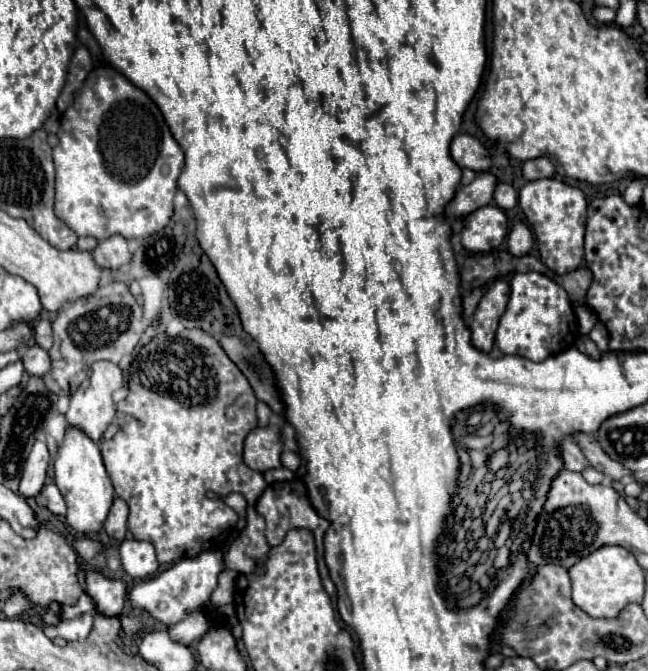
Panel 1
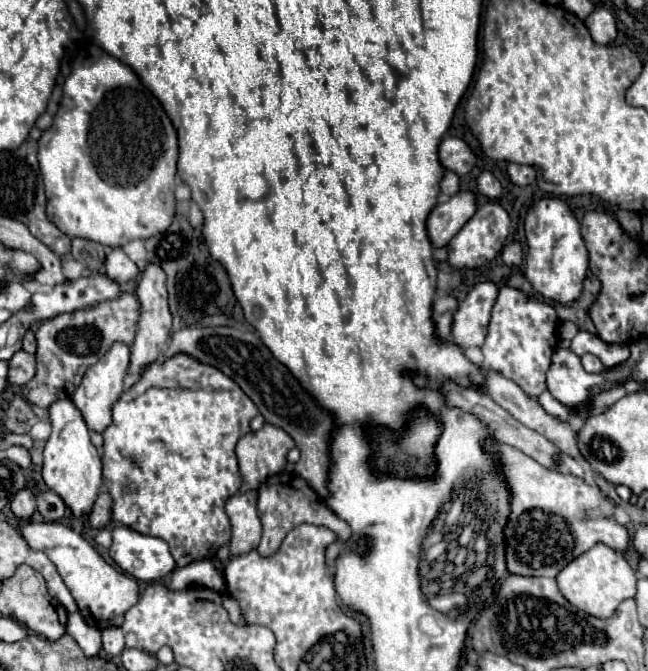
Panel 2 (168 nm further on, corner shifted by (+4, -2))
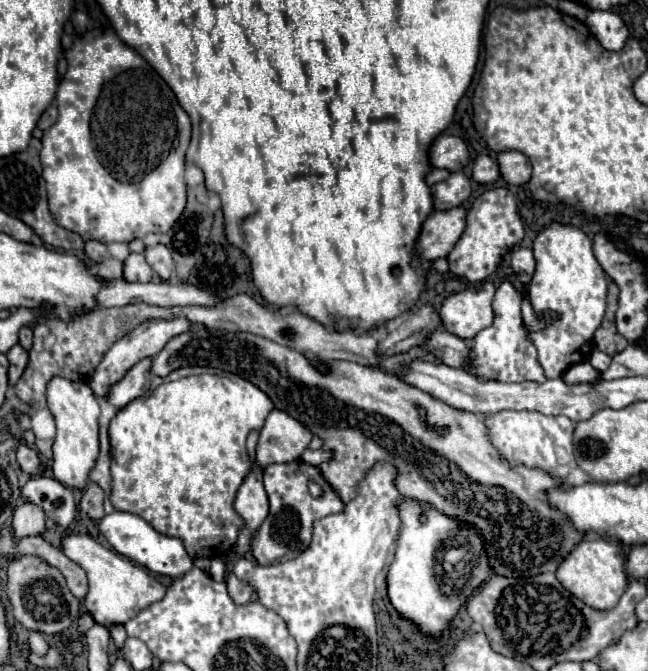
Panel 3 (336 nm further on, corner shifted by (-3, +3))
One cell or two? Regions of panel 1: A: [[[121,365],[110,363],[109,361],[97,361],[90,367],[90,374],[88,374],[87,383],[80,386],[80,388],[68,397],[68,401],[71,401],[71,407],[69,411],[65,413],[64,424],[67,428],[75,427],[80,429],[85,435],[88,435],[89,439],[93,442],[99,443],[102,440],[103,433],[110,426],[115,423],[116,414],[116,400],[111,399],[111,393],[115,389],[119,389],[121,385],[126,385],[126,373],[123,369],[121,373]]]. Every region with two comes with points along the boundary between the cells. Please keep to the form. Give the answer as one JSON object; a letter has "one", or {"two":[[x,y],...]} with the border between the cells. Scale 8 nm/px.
{"A":"one"}

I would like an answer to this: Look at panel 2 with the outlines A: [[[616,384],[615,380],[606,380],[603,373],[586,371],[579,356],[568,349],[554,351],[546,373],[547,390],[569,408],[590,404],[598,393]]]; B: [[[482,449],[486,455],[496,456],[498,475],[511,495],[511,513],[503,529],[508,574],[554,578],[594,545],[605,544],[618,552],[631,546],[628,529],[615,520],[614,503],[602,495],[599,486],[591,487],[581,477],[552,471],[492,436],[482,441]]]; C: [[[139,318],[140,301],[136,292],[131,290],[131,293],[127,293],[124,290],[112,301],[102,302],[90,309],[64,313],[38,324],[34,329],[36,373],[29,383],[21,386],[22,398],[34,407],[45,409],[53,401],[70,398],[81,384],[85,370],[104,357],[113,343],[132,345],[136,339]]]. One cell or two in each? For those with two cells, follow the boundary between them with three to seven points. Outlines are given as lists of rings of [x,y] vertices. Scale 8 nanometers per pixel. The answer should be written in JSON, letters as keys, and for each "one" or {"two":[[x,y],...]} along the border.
{"A":"one","B":"one","C":"one"}

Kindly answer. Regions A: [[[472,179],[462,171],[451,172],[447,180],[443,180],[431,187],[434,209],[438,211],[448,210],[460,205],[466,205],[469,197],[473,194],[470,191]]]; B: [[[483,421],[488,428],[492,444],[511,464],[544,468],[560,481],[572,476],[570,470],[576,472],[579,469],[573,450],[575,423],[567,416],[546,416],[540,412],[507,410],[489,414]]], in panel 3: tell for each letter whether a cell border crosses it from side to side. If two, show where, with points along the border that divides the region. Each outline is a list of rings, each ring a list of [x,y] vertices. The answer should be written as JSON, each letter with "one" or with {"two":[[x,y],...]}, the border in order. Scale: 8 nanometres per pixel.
{"A":"one","B":"one"}

